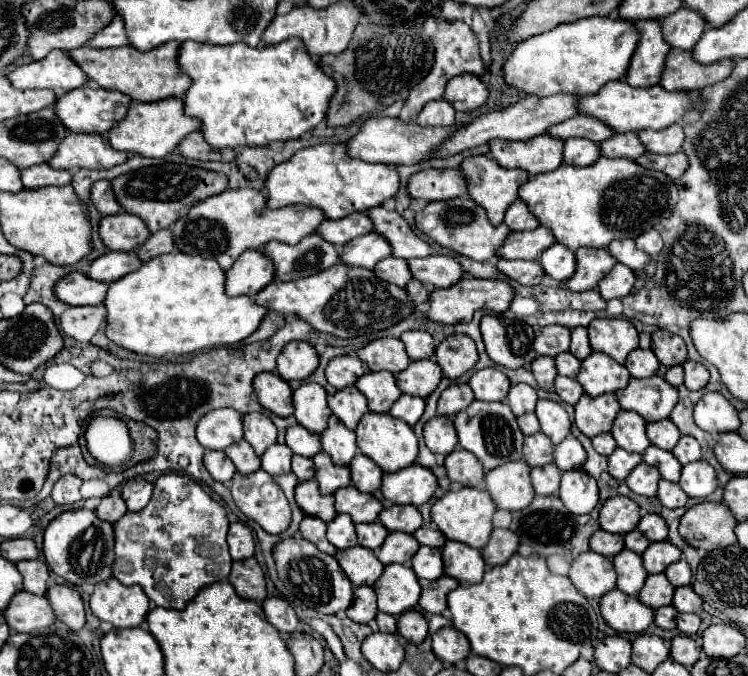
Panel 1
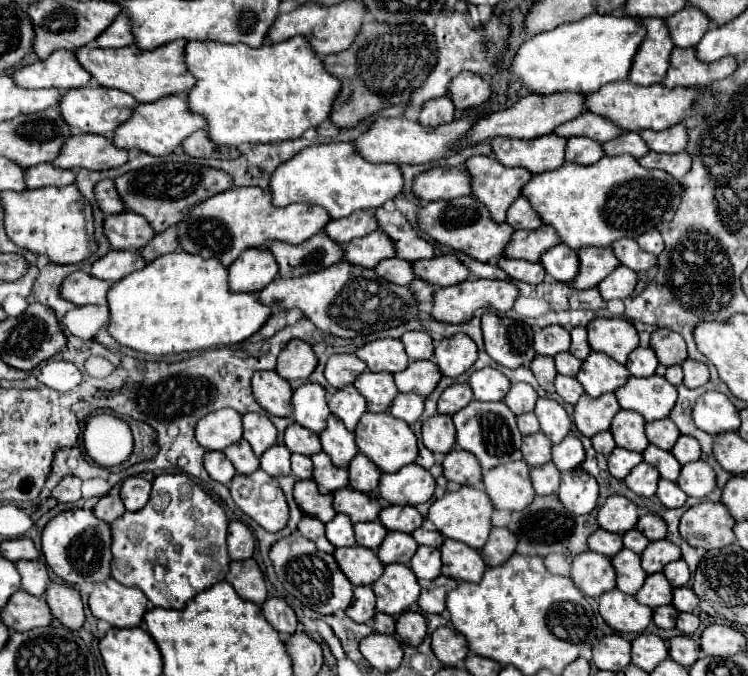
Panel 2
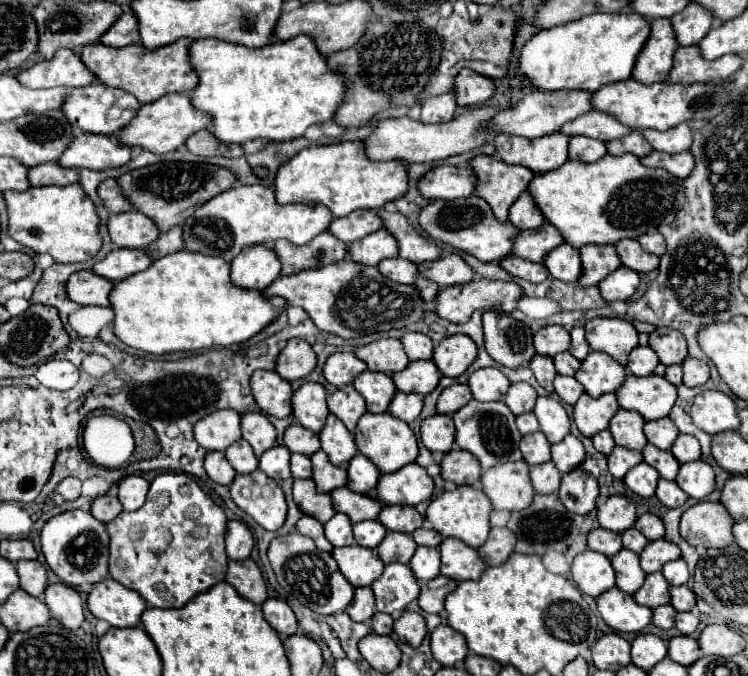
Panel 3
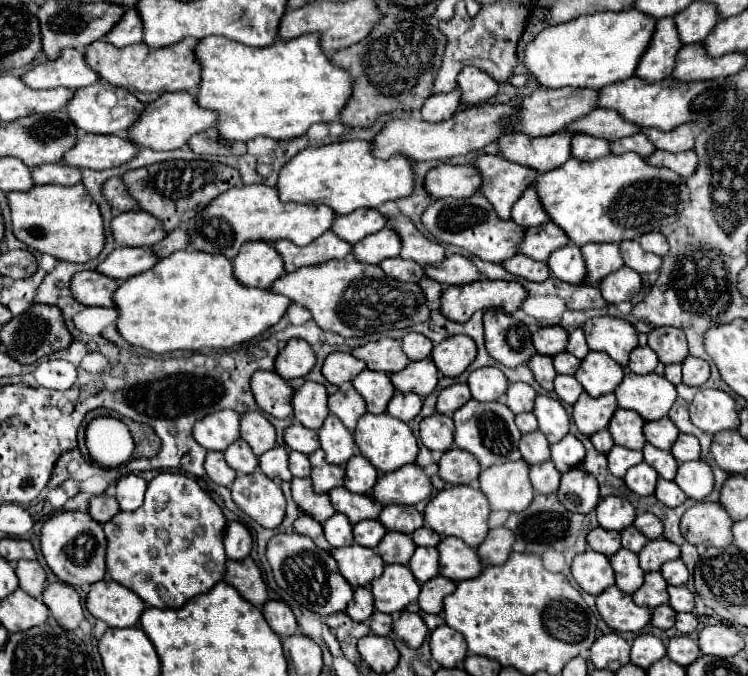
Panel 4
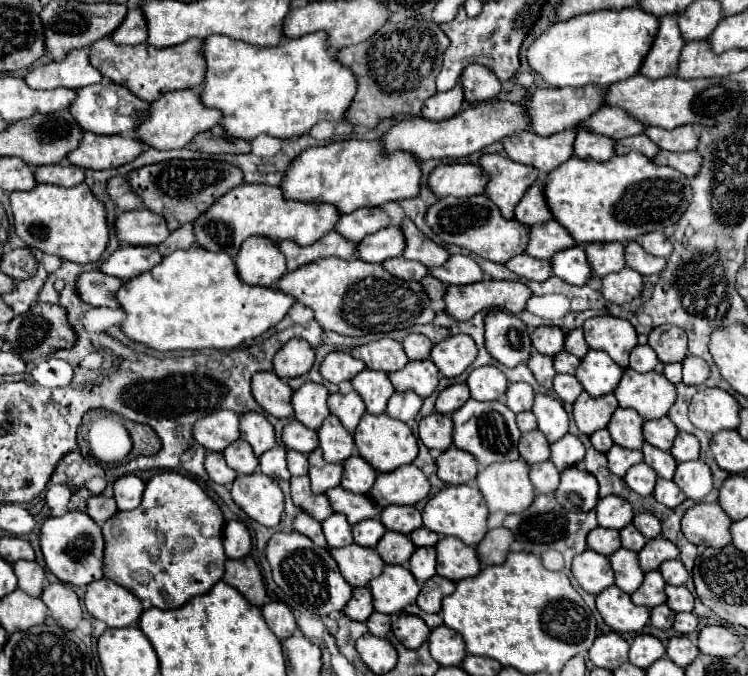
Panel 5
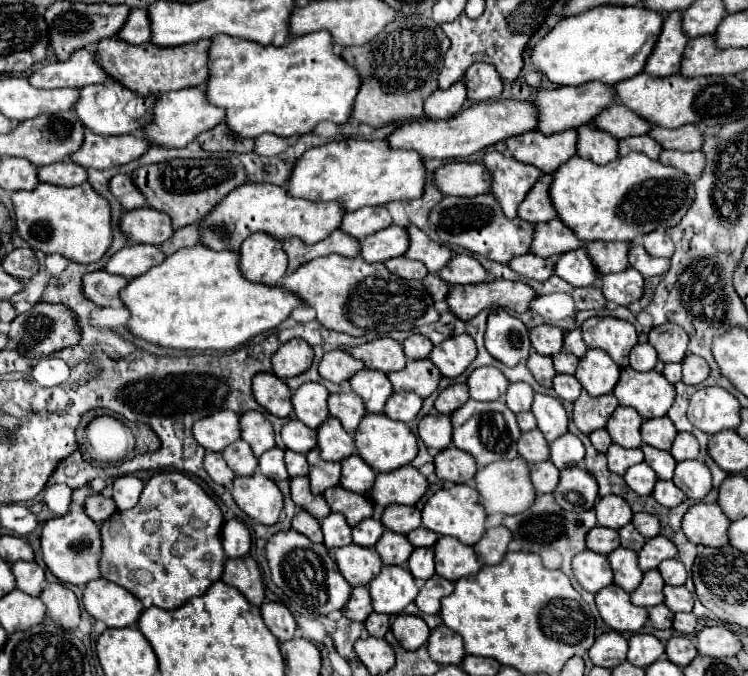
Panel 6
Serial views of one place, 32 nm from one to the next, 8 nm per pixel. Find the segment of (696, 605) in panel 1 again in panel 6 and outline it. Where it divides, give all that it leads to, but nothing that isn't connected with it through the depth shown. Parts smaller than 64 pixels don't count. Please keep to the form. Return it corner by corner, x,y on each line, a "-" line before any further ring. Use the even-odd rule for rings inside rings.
664,586
664,596
666,596
664,604
672,612
692,612
694,598
686,586

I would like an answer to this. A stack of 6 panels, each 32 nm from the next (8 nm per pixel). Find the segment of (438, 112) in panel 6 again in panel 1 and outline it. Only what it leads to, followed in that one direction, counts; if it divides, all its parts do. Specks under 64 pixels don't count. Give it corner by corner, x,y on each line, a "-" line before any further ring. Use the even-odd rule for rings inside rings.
434,100
434,102
428,102
422,112
416,116
414,120
416,124
420,126
430,126
430,128
436,128
436,126
452,126
454,124
454,108
446,102
446,100

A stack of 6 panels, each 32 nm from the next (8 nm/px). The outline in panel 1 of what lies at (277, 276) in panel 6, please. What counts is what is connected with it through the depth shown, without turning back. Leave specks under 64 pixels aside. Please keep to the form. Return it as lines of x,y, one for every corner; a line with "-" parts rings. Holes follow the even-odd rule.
248,250
226,270
226,292
228,296
244,294
254,298
272,280
272,262
260,250

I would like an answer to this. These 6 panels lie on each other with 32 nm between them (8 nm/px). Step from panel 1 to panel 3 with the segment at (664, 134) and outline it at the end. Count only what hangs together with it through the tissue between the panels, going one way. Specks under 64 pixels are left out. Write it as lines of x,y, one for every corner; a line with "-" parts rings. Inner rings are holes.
678,124
676,128
670,128
666,132
658,132
658,130
642,130
644,138
648,140
648,144
652,144
654,150
658,152
668,152
668,154
676,154
676,152
684,152
690,148
692,144
692,132
688,128
688,124

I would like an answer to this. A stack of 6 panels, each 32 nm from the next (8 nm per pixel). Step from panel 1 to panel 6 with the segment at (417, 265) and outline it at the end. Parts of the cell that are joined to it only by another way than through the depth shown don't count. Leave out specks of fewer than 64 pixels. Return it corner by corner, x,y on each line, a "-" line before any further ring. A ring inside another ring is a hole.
456,254
448,266
444,266
438,276
448,284
480,284
484,278
488,278
488,272
480,266
478,260
474,260
468,254
-
478,278
478,280
472,280

